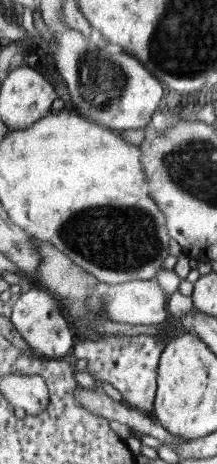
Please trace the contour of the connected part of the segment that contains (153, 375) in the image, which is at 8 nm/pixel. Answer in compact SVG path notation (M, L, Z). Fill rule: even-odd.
M137 335L100 337L99 341L86 339L75 343L73 355L100 386L103 381L111 383L121 393L131 408L152 412L158 389L158 362L166 349L163 335Z

